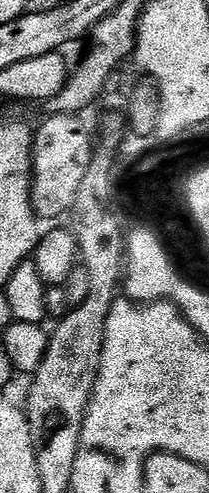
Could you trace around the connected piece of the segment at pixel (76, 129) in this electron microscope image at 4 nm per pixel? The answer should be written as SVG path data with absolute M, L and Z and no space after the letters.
M48 114L43 118L44 122L34 131L35 144L31 151L31 202L35 210L35 216L39 220L45 218L59 218L68 213L71 205L80 190L81 180L88 171L93 149L93 134L87 131L87 126L82 122L83 118L78 114Z

